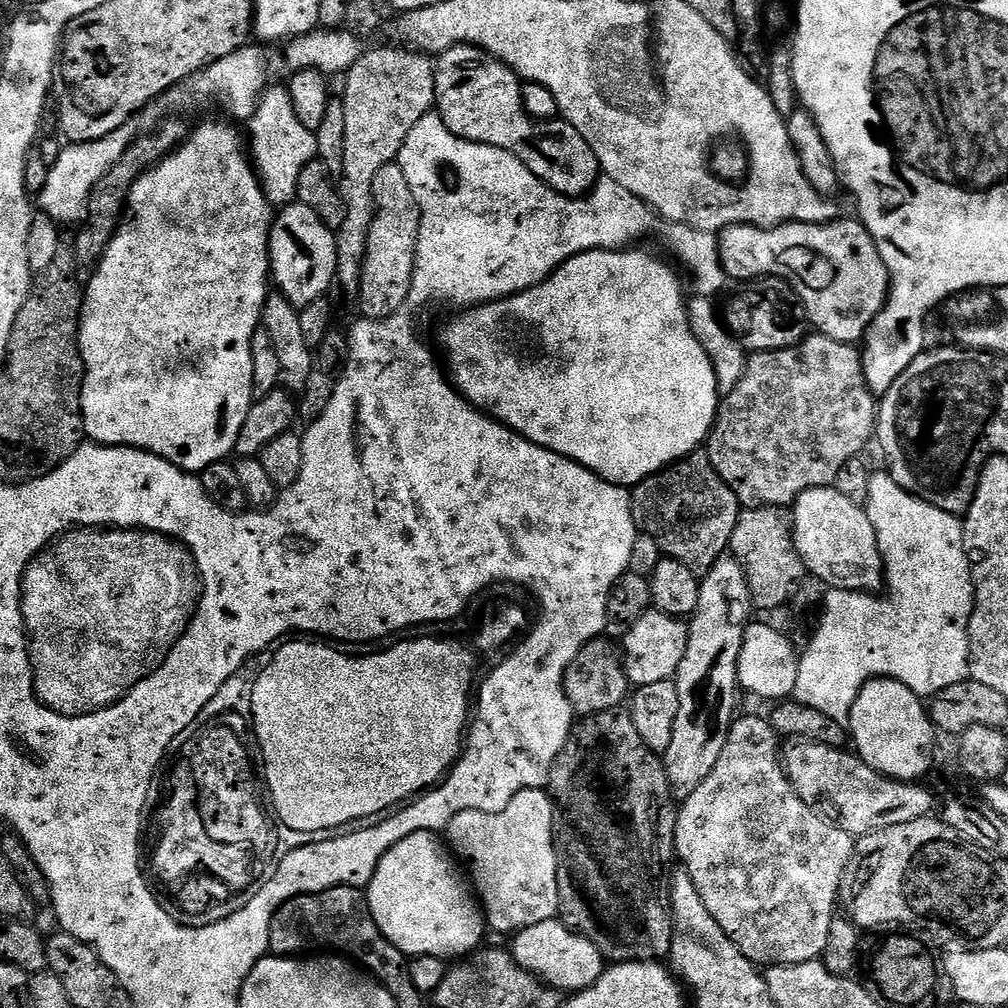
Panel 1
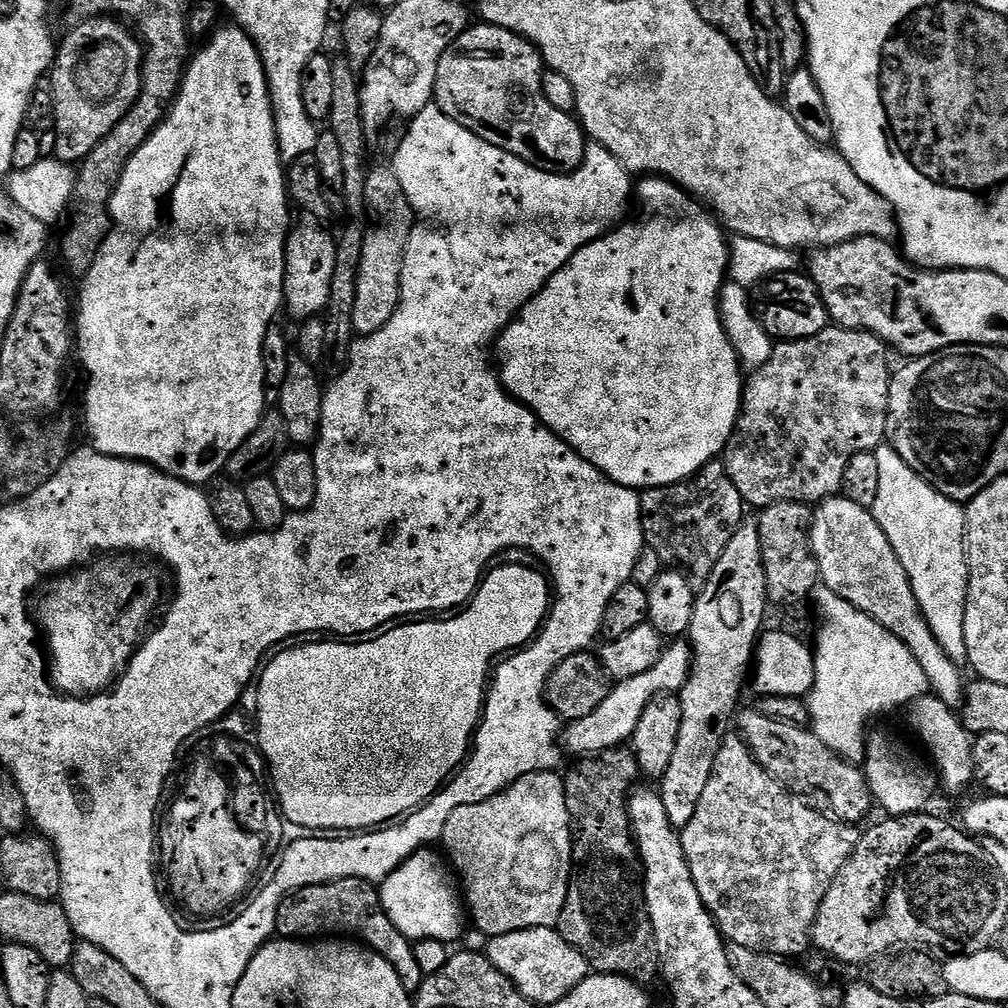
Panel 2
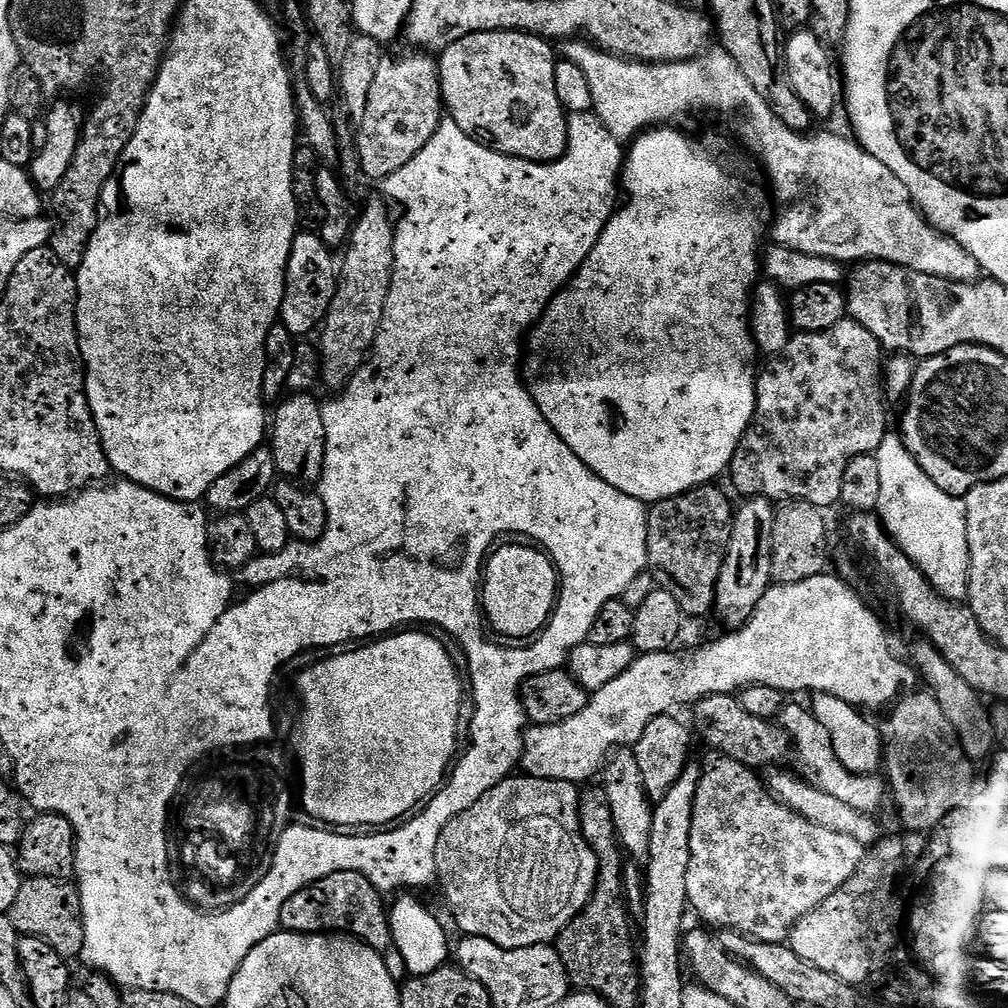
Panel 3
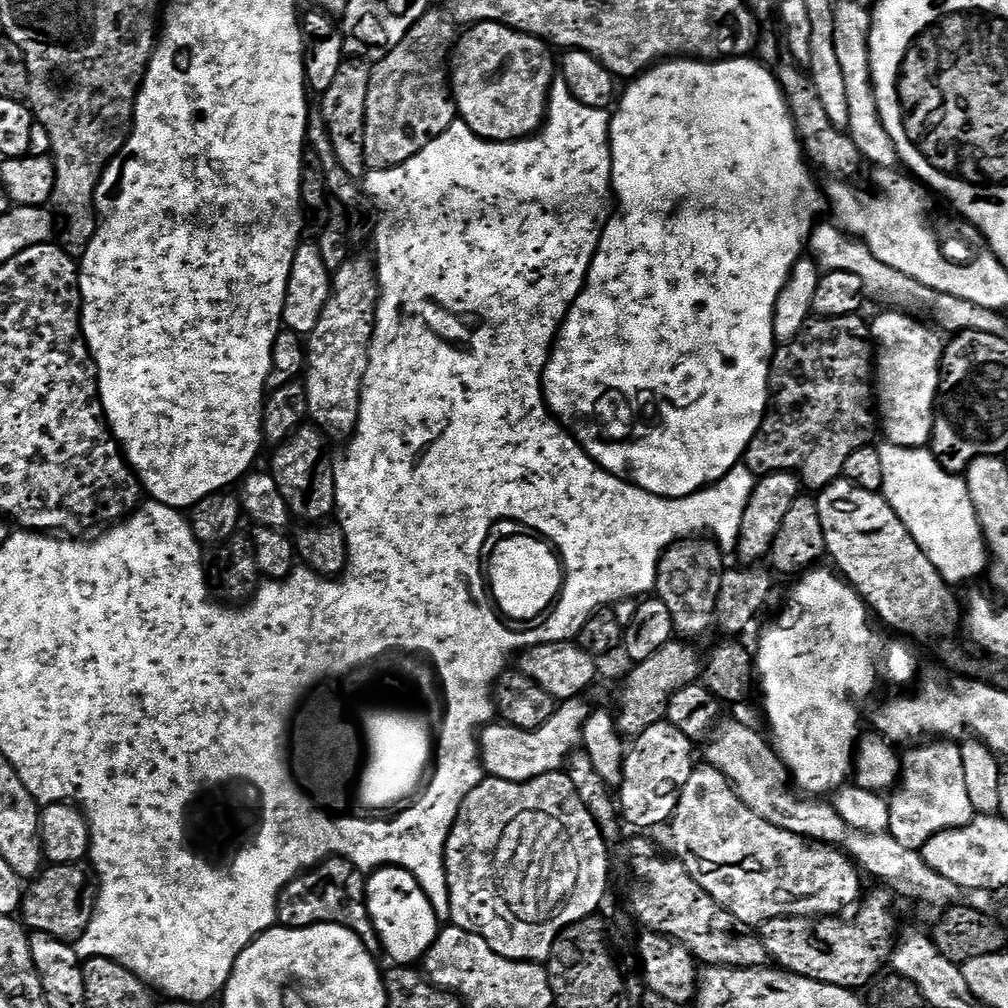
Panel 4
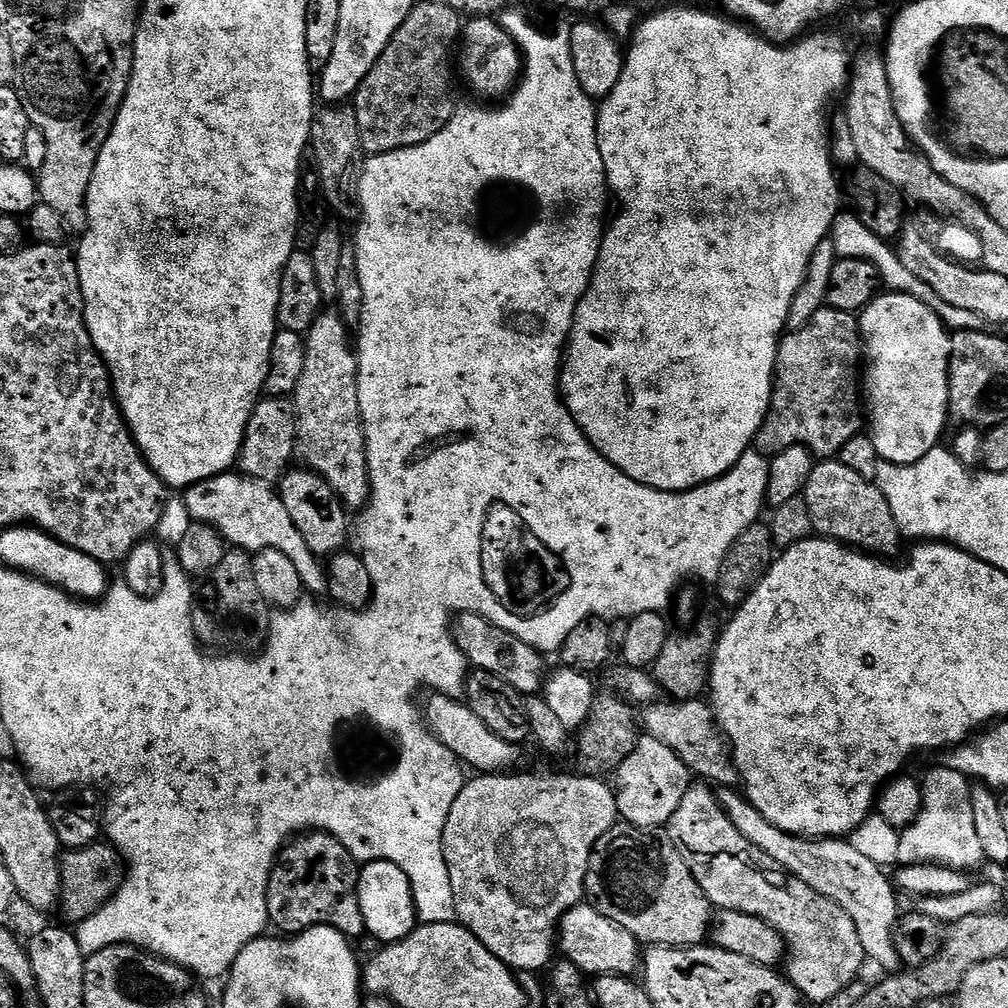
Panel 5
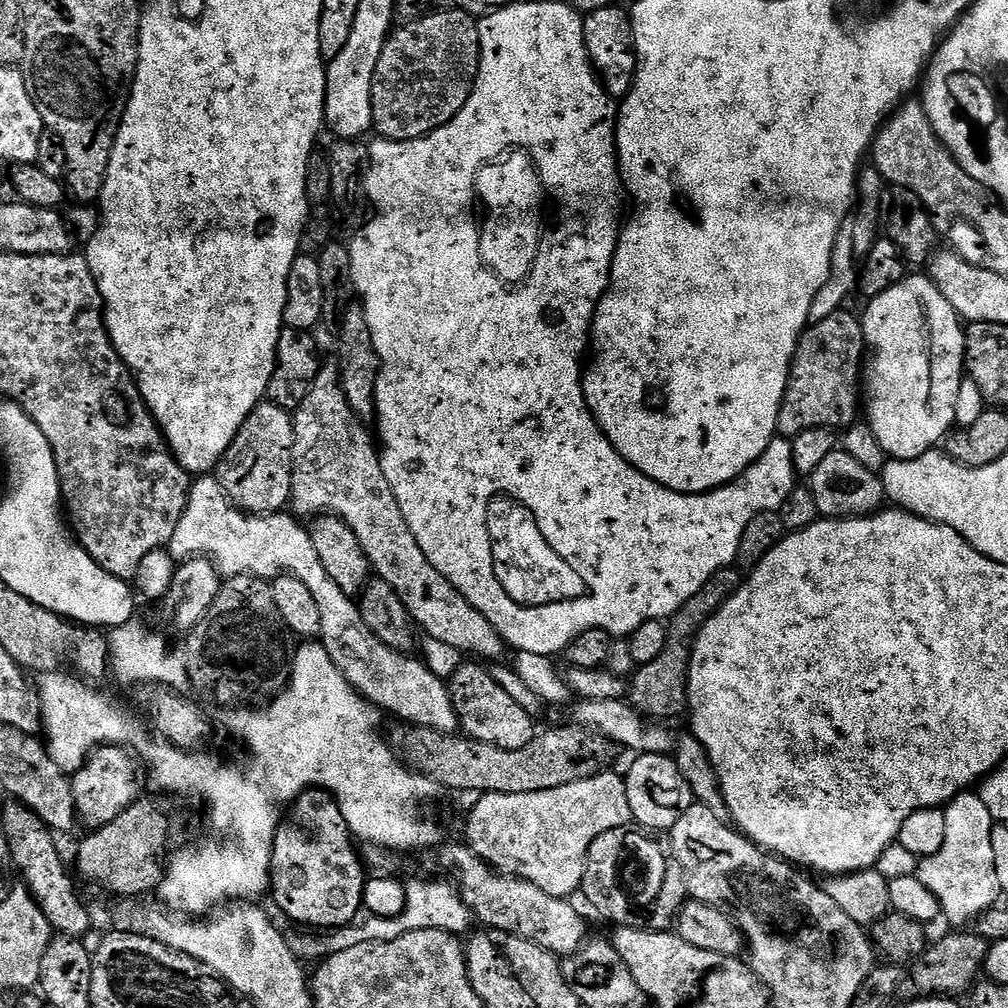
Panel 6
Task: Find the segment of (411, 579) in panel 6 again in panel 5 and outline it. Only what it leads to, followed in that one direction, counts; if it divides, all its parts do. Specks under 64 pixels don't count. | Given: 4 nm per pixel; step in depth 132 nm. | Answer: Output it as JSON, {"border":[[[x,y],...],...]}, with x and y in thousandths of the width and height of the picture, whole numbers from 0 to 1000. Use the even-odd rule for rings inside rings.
{"border":[[[322,309],[314,317],[310,320],[310,326],[305,329],[304,336],[306,338],[306,346],[304,347],[304,367],[300,367],[300,379],[296,379],[292,390],[292,404],[294,406],[294,442],[296,452],[309,467],[314,468],[321,477],[333,487],[333,491],[341,497],[342,501],[349,506],[357,506],[366,499],[369,491],[369,479],[365,473],[365,447],[363,446],[363,435],[361,434],[361,416],[359,415],[359,407],[357,406],[355,379],[357,378],[357,358],[355,356],[354,346],[351,344],[351,333],[347,330],[346,322],[343,320],[340,313],[336,309]],[[462,607],[455,612],[454,622],[451,624],[456,643],[460,646],[467,662],[477,667],[485,667],[510,681],[510,685],[516,687],[516,689],[523,692],[531,690],[541,682],[542,667],[540,671],[540,651],[541,648],[535,643],[526,641],[523,635],[514,633],[509,627],[498,625],[491,617],[478,613],[473,607]]]}

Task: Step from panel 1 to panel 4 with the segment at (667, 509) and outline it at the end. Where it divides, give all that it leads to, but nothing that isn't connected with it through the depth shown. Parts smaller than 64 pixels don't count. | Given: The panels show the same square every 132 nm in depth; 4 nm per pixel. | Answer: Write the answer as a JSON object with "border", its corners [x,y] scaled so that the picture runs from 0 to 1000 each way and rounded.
{"border":[[[684,534],[666,540],[653,558],[650,590],[661,597],[669,613],[670,630],[675,633],[694,631],[710,619],[710,594],[720,566],[719,549],[702,534]]]}

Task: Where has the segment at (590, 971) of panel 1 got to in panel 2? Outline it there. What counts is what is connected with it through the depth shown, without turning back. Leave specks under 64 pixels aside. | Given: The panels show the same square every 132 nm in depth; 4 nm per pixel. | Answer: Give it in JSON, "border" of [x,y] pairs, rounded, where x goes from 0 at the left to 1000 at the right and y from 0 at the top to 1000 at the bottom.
{"border":[[[552,921],[510,923],[506,927],[489,929],[483,936],[484,953],[502,966],[511,980],[532,998],[546,998],[562,990],[562,986],[565,986],[565,982],[572,980],[585,966],[581,950],[569,942],[569,938],[565,938]]]}

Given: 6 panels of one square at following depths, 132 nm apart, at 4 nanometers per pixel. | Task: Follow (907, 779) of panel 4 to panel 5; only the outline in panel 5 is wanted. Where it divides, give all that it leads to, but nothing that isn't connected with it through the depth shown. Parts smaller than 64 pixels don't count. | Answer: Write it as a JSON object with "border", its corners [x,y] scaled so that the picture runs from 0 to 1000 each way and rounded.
{"border":[[[938,760],[929,762],[921,771],[916,771],[917,803],[903,820],[893,825],[893,848],[902,857],[932,857],[935,861],[961,863],[977,856],[978,850],[974,831],[970,829],[970,819],[966,817],[966,796],[964,795],[965,775],[950,764]]]}

